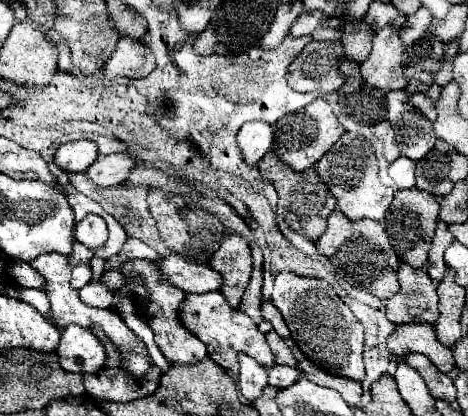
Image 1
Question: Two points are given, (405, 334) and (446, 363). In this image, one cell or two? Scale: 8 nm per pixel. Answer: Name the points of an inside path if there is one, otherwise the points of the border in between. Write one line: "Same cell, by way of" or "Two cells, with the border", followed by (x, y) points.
Same cell, by way of (426, 343)

